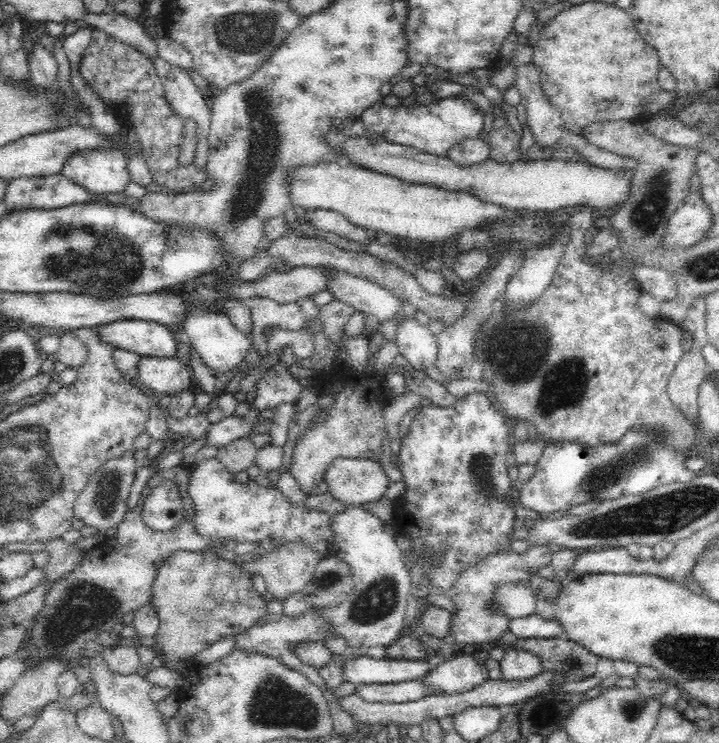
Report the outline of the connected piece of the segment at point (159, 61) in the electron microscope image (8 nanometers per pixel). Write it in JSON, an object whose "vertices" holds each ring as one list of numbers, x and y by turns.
{"vertices":[[159,56,152,58,152,65,156,69,160,82,164,85,166,101,172,106,173,112,184,120,192,119,197,125,197,153,193,162,198,169,204,171,207,164,207,141,211,126,210,101,192,83,187,69,170,64]]}

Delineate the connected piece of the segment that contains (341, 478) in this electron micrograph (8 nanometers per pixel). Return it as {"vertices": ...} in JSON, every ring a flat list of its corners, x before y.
{"vertices":[[357,458,334,459,323,480,336,500,352,506,380,500,391,483,380,461]]}

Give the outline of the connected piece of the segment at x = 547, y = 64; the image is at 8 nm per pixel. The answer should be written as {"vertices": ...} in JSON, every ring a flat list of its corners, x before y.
{"vertices":[[586,1,560,12,544,24,533,48,533,63,540,69,543,92,561,113,567,132,582,134,584,128,593,123,633,121,642,116,647,119,673,104,675,93,662,90,658,84,661,64,656,52,640,37,629,11,602,1]]}

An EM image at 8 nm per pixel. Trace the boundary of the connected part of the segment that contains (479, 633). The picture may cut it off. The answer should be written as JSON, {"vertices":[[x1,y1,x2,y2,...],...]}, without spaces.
{"vertices":[[531,544,523,555,517,554,511,548,500,551,479,563,471,564,456,580,456,584,445,594,449,595,456,605,458,612,452,621,451,642,456,644,482,644,496,640,503,632,509,629,509,619,497,616,491,608,496,588,503,583,524,581,528,583,532,574,538,573,538,568,550,564,552,553,546,545]]}

